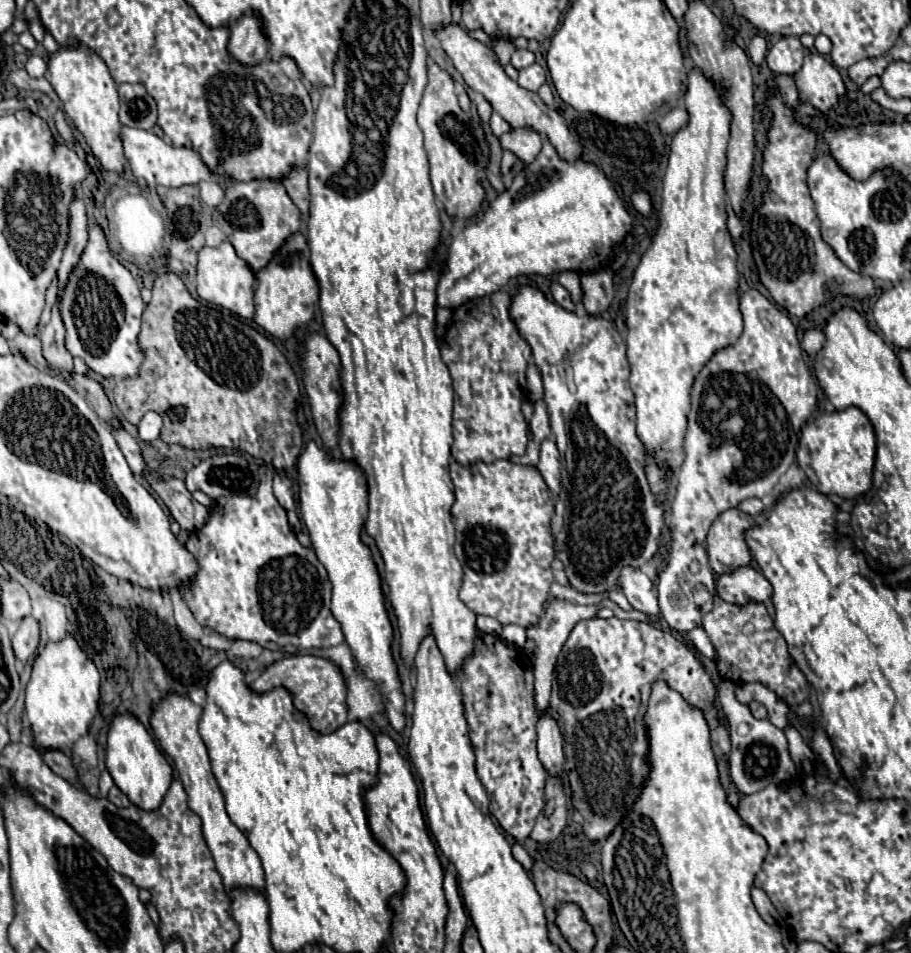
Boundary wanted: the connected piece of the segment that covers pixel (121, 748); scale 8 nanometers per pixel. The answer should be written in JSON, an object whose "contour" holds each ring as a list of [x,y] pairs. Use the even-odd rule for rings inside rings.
{"contour":[[[133,713],[115,715],[109,733],[107,733],[107,749],[105,749],[107,769],[117,783],[117,787],[129,797],[129,801],[141,809],[153,811],[161,805],[169,783],[171,783],[171,765],[155,745],[149,731],[141,725],[141,721]]]}

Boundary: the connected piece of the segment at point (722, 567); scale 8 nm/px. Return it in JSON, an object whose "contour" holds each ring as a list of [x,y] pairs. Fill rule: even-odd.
{"contour":[[[727,509],[713,521],[705,543],[709,565],[717,575],[751,563],[751,553],[747,549],[743,531],[755,525],[757,521],[741,509]]]}

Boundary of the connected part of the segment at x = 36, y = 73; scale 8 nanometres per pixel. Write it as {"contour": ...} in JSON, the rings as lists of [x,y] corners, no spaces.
{"contour":[[[31,55],[25,63],[25,69],[31,77],[43,77],[43,73],[47,73],[47,63],[45,63],[45,59]]]}

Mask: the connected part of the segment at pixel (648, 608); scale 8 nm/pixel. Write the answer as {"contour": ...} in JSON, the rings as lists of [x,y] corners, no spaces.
{"contour":[[[623,567],[617,581],[633,609],[643,611],[647,615],[659,615],[655,585],[645,573],[635,567]]]}

